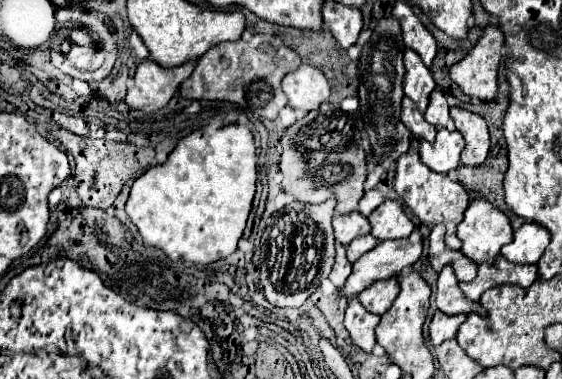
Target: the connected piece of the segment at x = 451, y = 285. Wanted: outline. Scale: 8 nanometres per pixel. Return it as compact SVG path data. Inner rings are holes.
M444 266L438 278L438 294L436 294L438 310L444 314L470 314L476 312L480 316L486 316L486 310L478 304L468 300L462 290L458 288L456 274L452 266Z

